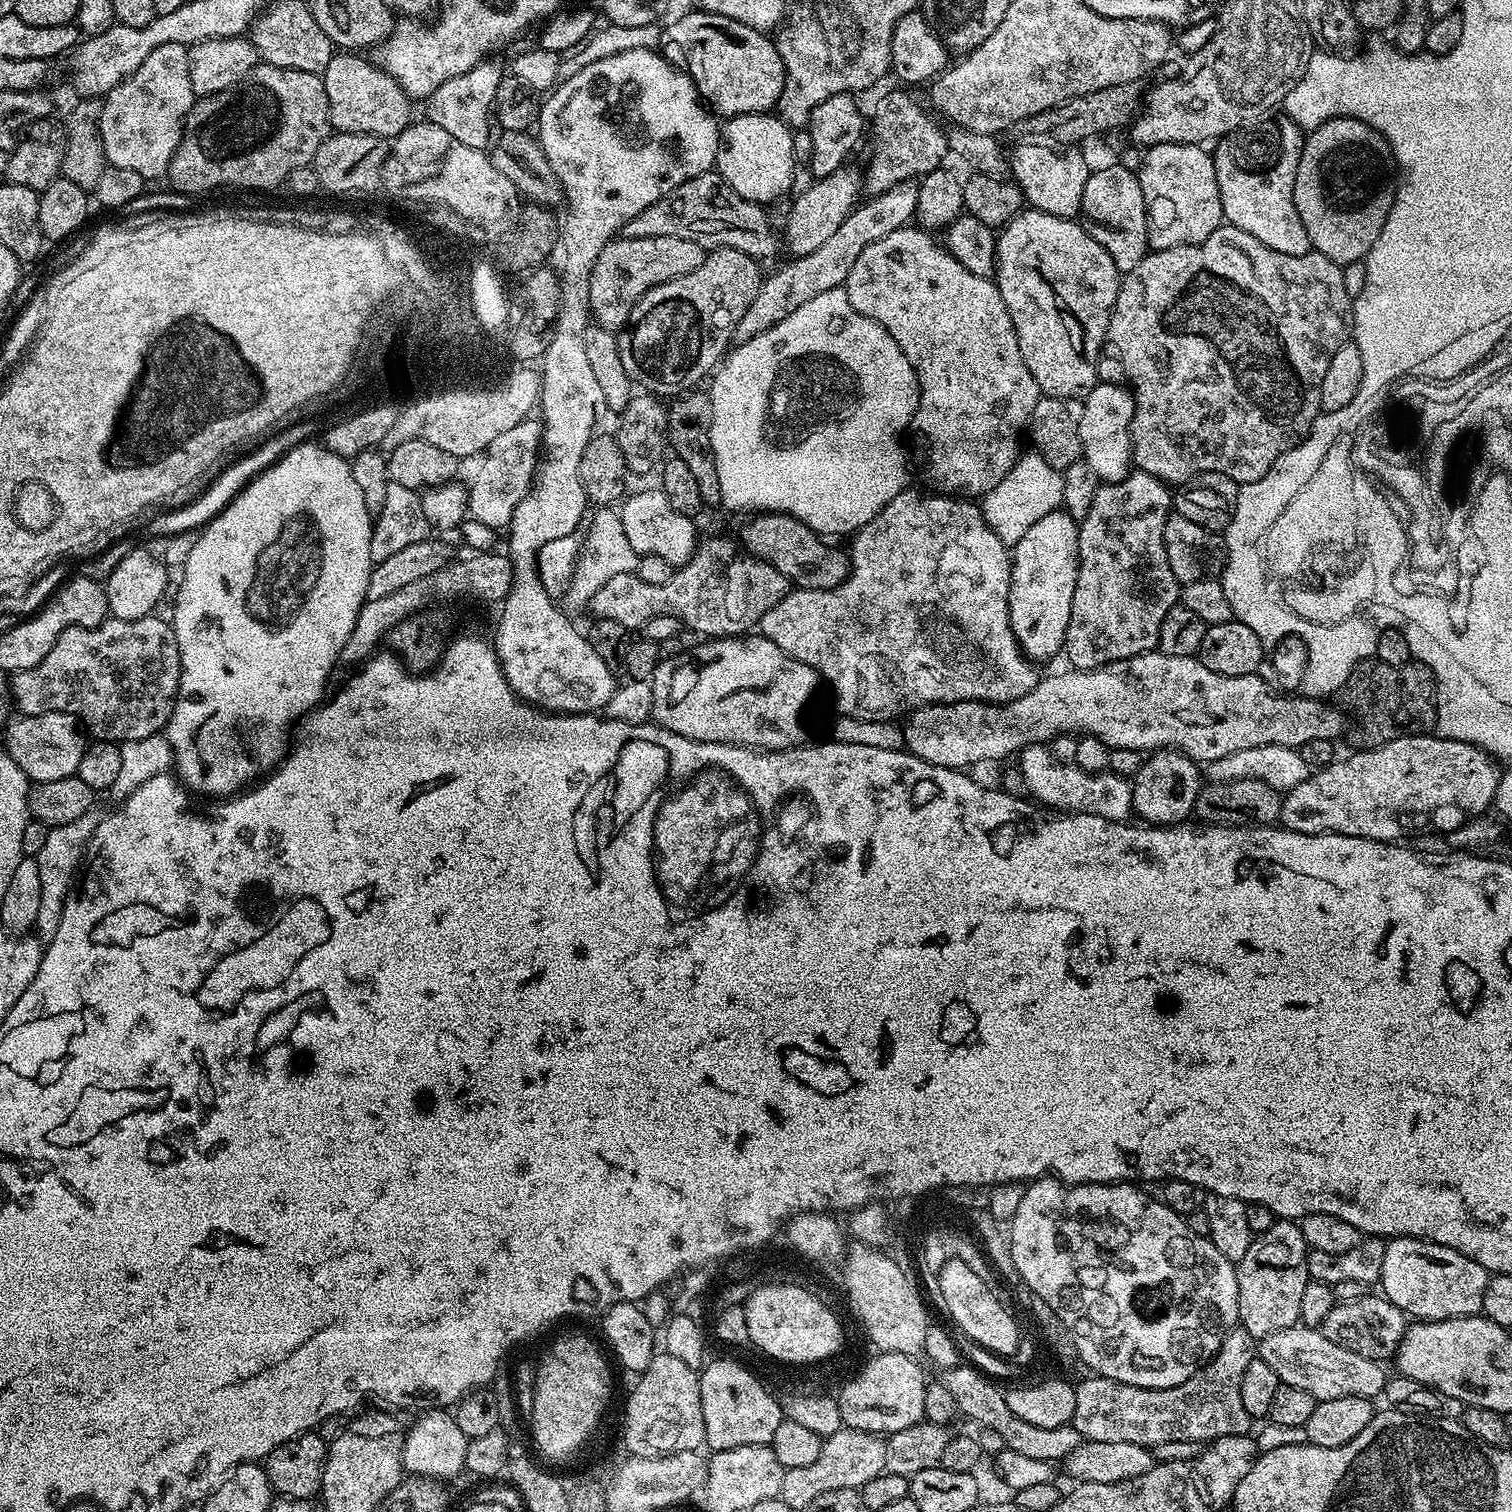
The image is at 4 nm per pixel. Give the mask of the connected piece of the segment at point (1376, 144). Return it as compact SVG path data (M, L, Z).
M1349 116L1311 129L1300 144L1294 178L1294 206L1313 249L1341 266L1363 260L1378 242L1392 209L1398 169L1392 148L1381 132Z

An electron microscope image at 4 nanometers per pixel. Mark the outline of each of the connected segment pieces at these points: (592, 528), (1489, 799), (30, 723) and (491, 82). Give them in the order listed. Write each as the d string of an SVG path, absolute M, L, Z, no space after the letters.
M597 507L596 513L587 521L588 533L582 536L582 543L579 545L579 552L576 558L576 566L572 572L572 578L567 584L566 597L574 607L580 608L589 603L610 578L618 574L630 574L635 572L640 555L630 546L626 539L626 530L622 530L622 518L615 507Z
M1405 734L1399 736L1396 740L1391 740L1380 745L1379 748L1365 747L1364 752L1356 752L1353 756L1348 756L1345 760L1337 759L1331 764L1327 764L1325 768L1313 771L1306 778L1306 782L1302 782L1298 786L1294 786L1283 797L1280 807L1279 823L1283 827L1288 828L1292 832L1301 832L1302 834L1322 834L1323 832L1333 832L1334 834L1342 834L1343 836L1357 836L1358 838L1366 838L1367 840L1383 840L1385 842L1396 842L1411 830L1415 824L1424 824L1429 820L1438 831L1442 834L1449 834L1460 828L1463 824L1467 824L1473 818L1480 818L1485 815L1487 808L1493 807L1496 791L1500 785L1500 777L1502 768L1493 757L1489 756L1485 748L1480 748L1476 744L1470 742L1462 742L1461 740L1447 740L1439 734L1431 734L1432 736L1416 736L1420 734Z
M47 712L37 716L21 715L16 719L3 729L5 732L2 748L10 758L14 758L14 762L18 762L21 770L28 775L29 781L36 784L55 782L57 778L79 773L86 739L84 740L85 733L81 731L73 717L65 712Z
M485 58L471 68L464 76L453 80L447 80L438 86L426 98L428 104L427 123L442 126L446 134L450 134L462 146L487 149L492 140L492 128L494 129L493 108L496 99L496 87L502 79L502 71L495 64L495 59Z

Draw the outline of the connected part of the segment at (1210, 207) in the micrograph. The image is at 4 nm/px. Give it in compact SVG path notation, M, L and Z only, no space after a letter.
M1154 144L1138 167L1142 198L1148 211L1148 247L1200 244L1225 223L1214 159L1198 144Z

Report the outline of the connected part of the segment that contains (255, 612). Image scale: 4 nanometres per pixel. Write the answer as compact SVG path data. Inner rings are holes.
M307 442L285 452L275 463L251 479L225 506L223 512L203 526L182 565L184 577L180 580L180 589L175 589L174 592L176 609L171 623L180 651L180 685L176 691L176 701L172 704L172 712L168 715L166 737L172 747L175 775L185 788L193 793L201 792L204 796L212 796L208 798L227 798L255 785L280 767L290 748L288 727L292 723L295 725L301 717L321 703L320 695L328 684L328 675L341 659L341 652L354 630L360 608L368 600L367 584L374 567L370 554L373 523L373 513L366 510L362 489L354 480L351 463L345 457L329 452L319 443Z

